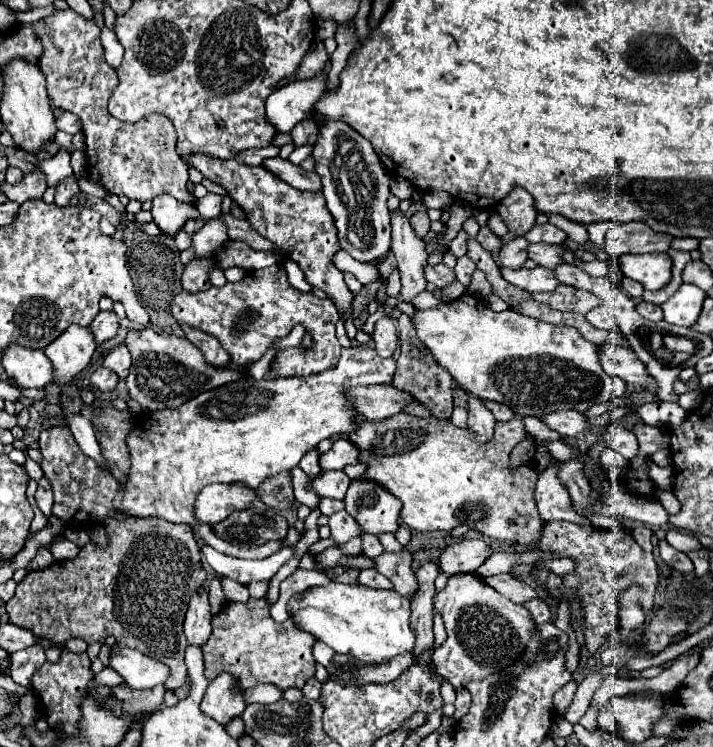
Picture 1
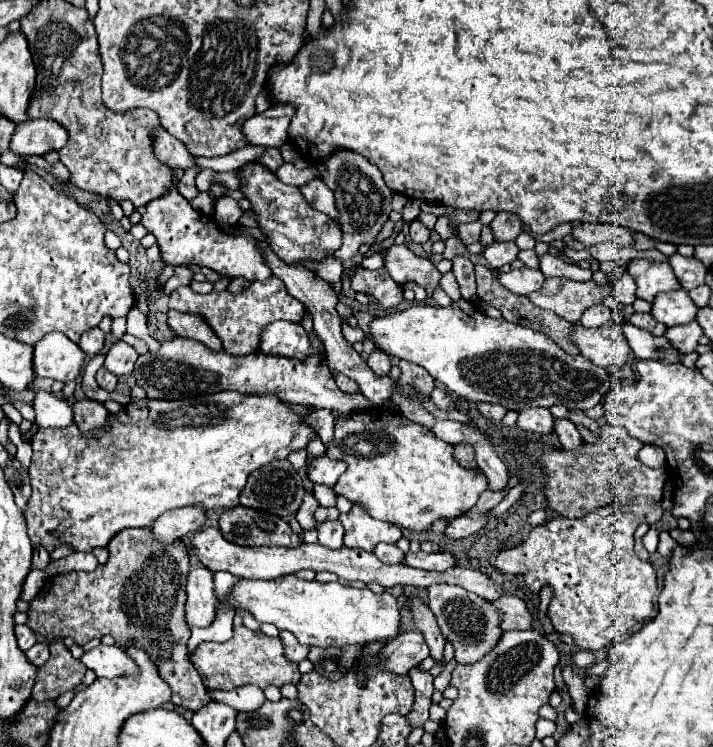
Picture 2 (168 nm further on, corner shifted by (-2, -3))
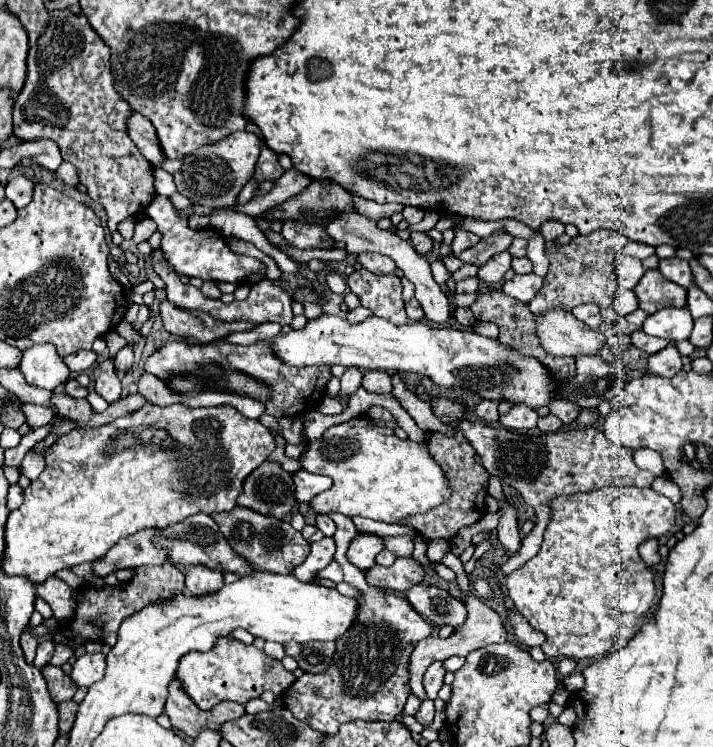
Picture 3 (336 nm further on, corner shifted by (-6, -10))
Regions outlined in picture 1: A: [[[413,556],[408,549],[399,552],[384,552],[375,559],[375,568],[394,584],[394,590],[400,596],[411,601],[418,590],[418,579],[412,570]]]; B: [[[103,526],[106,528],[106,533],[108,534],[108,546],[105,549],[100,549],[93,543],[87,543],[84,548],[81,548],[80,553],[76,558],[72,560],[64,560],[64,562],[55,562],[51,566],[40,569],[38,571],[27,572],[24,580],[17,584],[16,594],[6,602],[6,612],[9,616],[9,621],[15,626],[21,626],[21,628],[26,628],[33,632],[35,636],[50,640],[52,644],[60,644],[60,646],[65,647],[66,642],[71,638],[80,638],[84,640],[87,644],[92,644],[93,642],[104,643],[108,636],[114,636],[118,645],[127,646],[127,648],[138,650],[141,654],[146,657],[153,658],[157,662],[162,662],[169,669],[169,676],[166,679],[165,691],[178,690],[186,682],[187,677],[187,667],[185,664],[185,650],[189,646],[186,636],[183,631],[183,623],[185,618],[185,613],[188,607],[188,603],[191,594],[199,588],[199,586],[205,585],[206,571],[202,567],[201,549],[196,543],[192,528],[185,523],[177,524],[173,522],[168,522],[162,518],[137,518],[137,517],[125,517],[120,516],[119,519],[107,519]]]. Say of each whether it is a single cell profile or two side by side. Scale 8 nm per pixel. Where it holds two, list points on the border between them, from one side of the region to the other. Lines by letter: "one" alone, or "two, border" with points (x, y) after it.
A: one
B: one

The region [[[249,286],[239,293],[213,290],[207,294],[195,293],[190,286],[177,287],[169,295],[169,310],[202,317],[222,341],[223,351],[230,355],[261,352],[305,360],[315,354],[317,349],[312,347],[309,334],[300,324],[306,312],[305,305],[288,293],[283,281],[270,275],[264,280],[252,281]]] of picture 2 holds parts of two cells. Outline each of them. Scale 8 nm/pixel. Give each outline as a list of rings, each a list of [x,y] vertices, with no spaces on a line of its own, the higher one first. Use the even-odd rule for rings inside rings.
[[[270,275],[264,280],[252,281],[249,286],[239,293],[213,290],[207,294],[195,293],[190,286],[177,287],[169,295],[169,310],[202,317],[222,341],[223,351],[230,355],[244,356],[257,353],[265,326],[280,320],[301,322],[306,308],[301,301],[288,293],[283,281],[276,275]]]
[[[276,321],[265,326],[261,334],[259,352],[305,360],[305,357],[317,352],[317,349],[312,347],[310,339],[300,322]]]

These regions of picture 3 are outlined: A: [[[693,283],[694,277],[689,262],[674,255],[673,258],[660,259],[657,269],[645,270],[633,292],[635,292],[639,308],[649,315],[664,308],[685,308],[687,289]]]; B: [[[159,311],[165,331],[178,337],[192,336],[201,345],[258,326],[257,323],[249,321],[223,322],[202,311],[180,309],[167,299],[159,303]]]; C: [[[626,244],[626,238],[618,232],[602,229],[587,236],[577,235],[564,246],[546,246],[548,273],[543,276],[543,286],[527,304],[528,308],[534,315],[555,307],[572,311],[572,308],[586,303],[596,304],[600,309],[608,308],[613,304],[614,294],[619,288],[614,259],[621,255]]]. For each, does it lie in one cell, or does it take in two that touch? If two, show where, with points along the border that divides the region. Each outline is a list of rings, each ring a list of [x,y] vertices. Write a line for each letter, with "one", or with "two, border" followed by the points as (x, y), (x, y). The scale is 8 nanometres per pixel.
A: two, border (656, 269), (665, 277), (686, 289)
B: one
C: one

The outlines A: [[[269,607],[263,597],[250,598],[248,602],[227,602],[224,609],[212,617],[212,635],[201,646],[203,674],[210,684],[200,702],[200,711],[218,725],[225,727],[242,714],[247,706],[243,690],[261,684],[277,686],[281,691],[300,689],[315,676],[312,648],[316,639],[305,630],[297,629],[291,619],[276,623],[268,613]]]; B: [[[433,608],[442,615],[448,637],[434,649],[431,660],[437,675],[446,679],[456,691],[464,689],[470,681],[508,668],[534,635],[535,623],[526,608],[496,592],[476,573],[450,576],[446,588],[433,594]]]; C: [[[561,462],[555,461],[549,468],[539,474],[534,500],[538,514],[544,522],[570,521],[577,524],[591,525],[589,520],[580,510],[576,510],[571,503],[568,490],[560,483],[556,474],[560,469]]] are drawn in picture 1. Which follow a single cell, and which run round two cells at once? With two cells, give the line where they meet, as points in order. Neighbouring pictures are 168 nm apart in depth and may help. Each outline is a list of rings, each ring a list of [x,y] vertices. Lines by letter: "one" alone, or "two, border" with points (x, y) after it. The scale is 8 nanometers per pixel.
A: two, border (210, 681), (220, 673), (226, 672), (234, 679), (234, 683), (242, 691)
B: one
C: one

